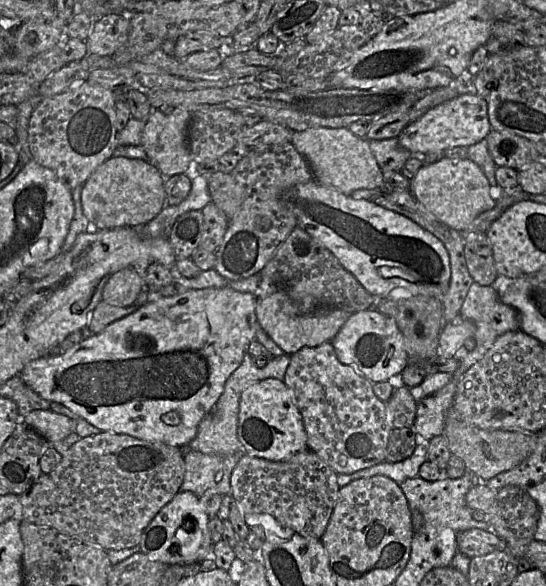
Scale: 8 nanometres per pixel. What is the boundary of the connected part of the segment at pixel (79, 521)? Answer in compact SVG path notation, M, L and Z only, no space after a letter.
M100 432L80 438L50 473L42 474L32 487L20 495L21 520L55 529L63 534L99 546L105 551L133 548L156 514L181 491L185 473L180 447L145 441L126 434Z

